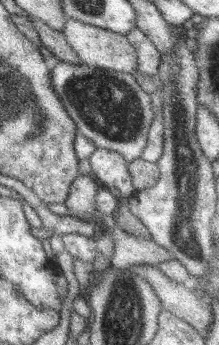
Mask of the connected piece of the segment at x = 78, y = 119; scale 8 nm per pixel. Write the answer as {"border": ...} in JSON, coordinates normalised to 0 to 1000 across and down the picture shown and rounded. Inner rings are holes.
{"border":[[[279,177],[233,200],[233,246],[279,287],[292,316],[338,351],[352,386],[370,386],[447,432],[539,441],[575,464],[580,478],[598,467],[644,458],[671,417],[671,391],[703,325],[685,301],[685,272],[639,252],[607,214]]]}

